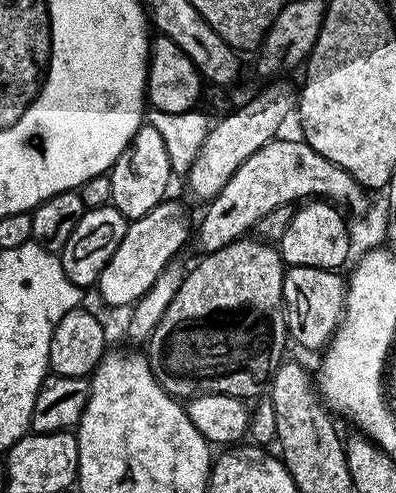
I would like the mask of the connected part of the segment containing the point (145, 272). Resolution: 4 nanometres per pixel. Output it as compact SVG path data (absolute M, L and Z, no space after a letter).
M173 198L161 200L150 214L142 218L131 221L122 238L122 243L118 245L118 250L114 250L114 258L106 262L98 281L100 296L112 308L124 308L141 300L154 286L158 274L162 274L169 264L177 259L176 251L190 240L190 228L188 232L188 212Z

